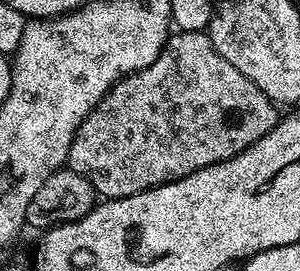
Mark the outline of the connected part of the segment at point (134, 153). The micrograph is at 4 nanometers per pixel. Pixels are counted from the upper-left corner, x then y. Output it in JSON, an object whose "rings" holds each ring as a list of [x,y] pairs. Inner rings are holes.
{"rings":[[[176,30],[168,38],[167,44],[161,49],[161,53],[157,57],[157,61],[153,61],[153,65],[132,75],[126,75],[121,81],[117,81],[113,85],[113,89],[109,89],[109,93],[105,93],[105,97],[89,113],[89,117],[85,117],[85,121],[81,121],[81,125],[73,137],[73,145],[67,154],[66,166],[72,171],[81,173],[81,177],[88,179],[93,185],[96,196],[103,199],[129,197],[133,193],[141,193],[145,189],[153,189],[166,183],[176,183],[178,179],[189,177],[189,173],[197,173],[197,169],[205,169],[214,163],[232,159],[237,153],[249,149],[249,145],[261,141],[261,137],[265,137],[265,133],[269,133],[269,129],[273,129],[280,118],[280,108],[271,102],[270,97],[256,83],[249,81],[249,77],[245,77],[245,73],[241,73],[241,69],[233,69],[233,65],[229,65],[229,61],[225,61],[225,57],[221,57],[221,53],[217,53],[217,49],[211,44],[210,34],[206,30]]]}

